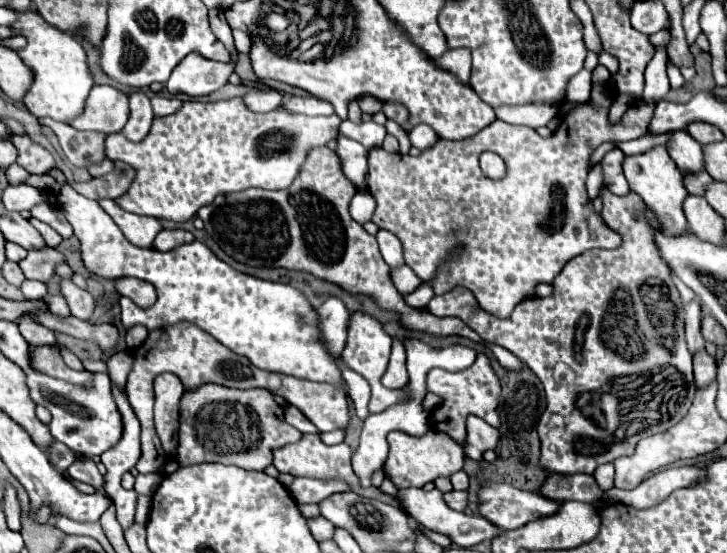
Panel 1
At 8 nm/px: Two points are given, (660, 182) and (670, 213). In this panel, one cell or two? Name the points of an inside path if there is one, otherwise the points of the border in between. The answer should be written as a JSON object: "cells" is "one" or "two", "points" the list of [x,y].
{"cells":"one","points":[[664,198]]}

